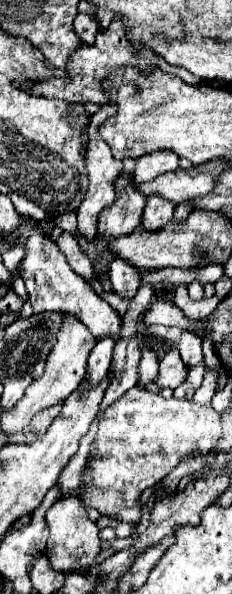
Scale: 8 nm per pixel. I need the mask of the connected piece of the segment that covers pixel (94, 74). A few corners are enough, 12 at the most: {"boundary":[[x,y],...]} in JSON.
{"boundary":[[114,20],[68,60],[72,80],[34,84],[36,96],[72,104],[108,103],[101,84],[136,64],[156,68],[154,52],[132,50]]}

